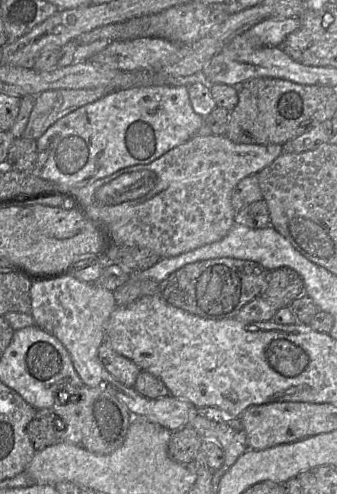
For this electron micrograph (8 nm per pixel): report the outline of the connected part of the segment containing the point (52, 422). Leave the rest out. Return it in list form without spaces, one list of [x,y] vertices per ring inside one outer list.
[[[39,409],[26,430],[35,451],[40,451],[60,442],[61,420],[52,409]]]

